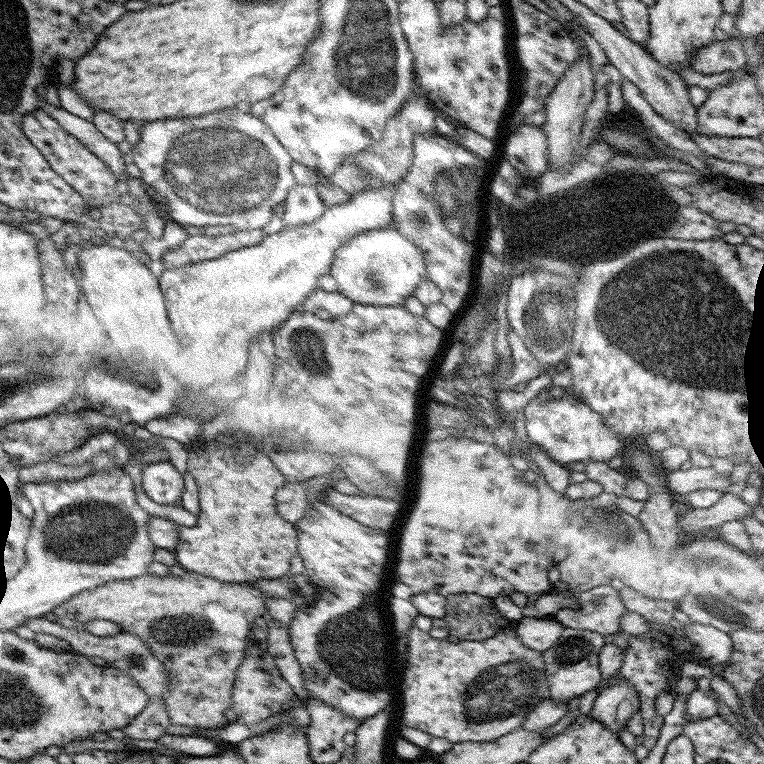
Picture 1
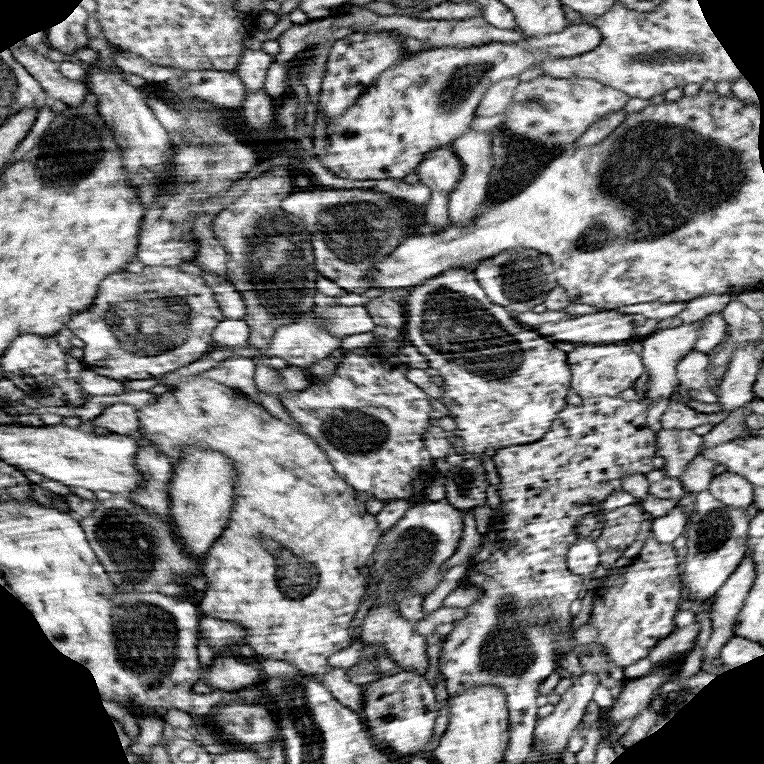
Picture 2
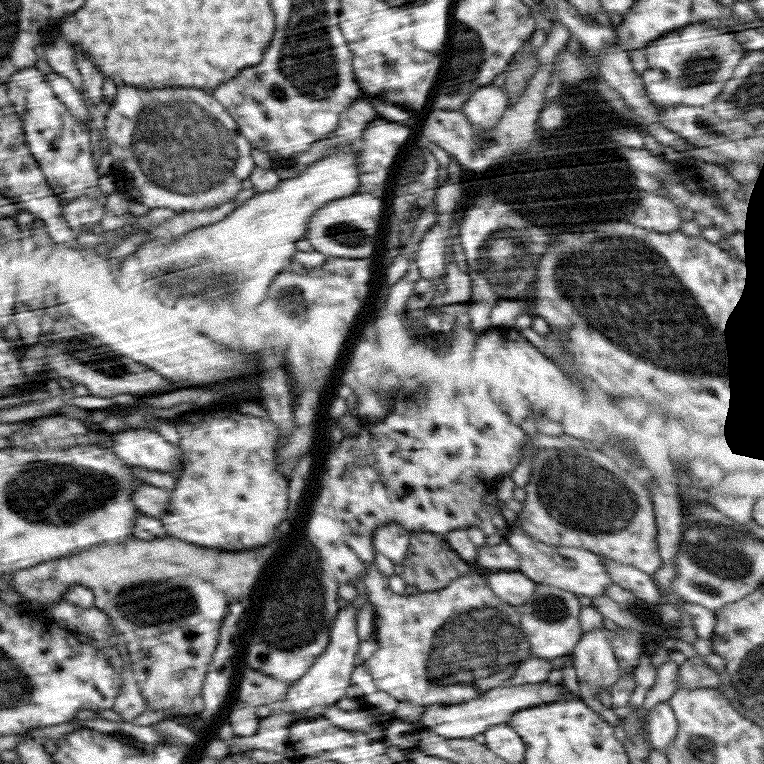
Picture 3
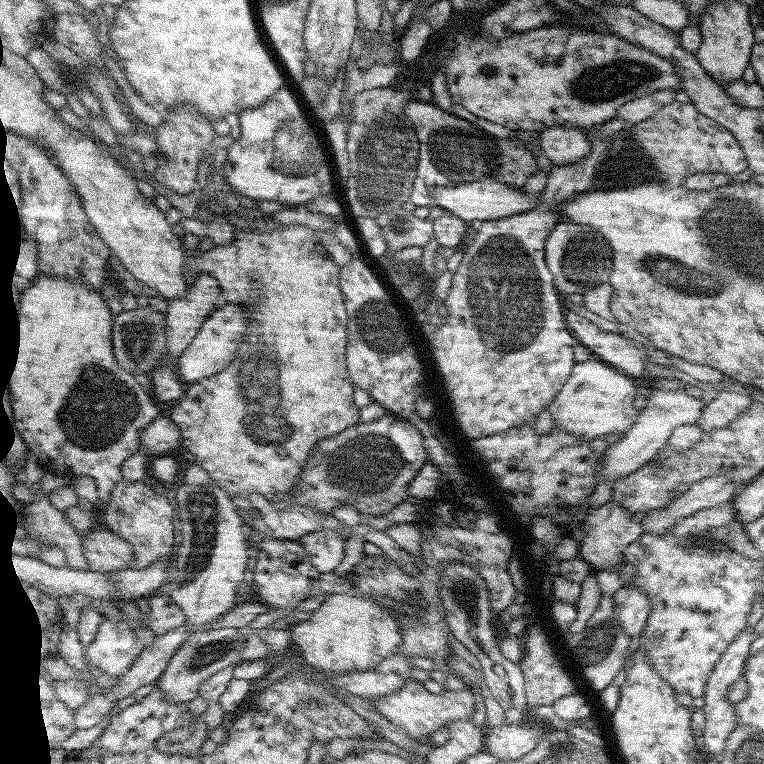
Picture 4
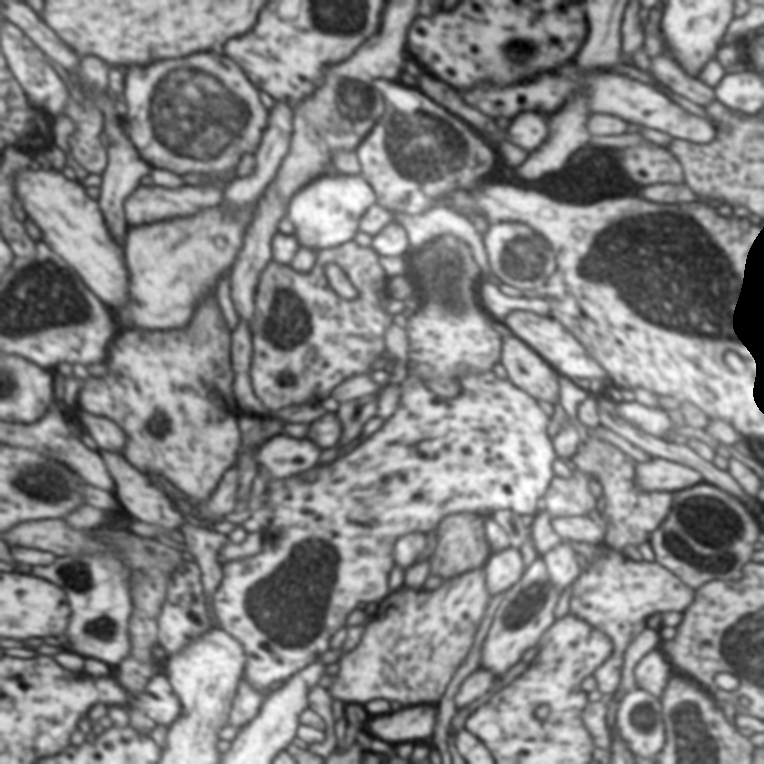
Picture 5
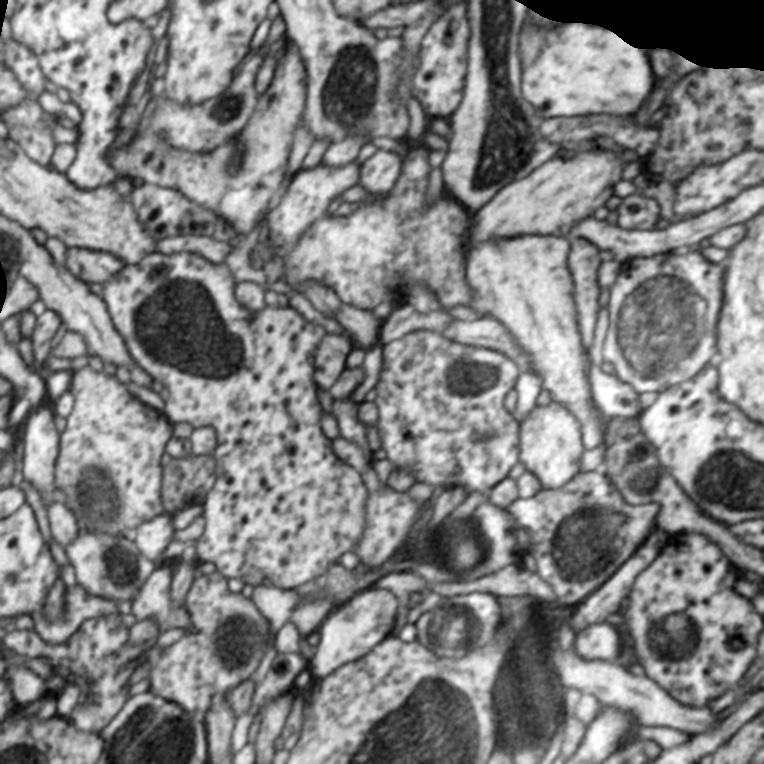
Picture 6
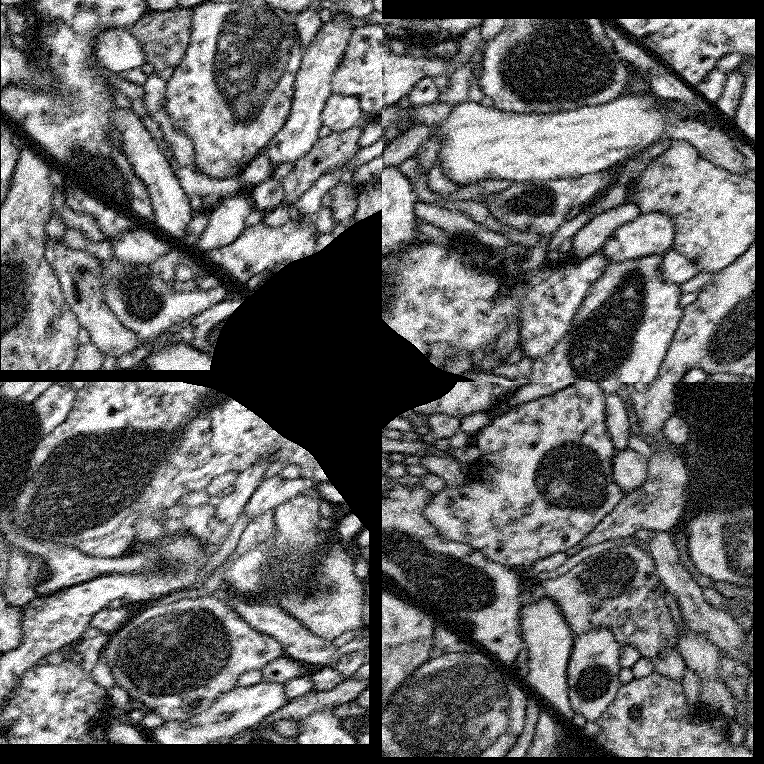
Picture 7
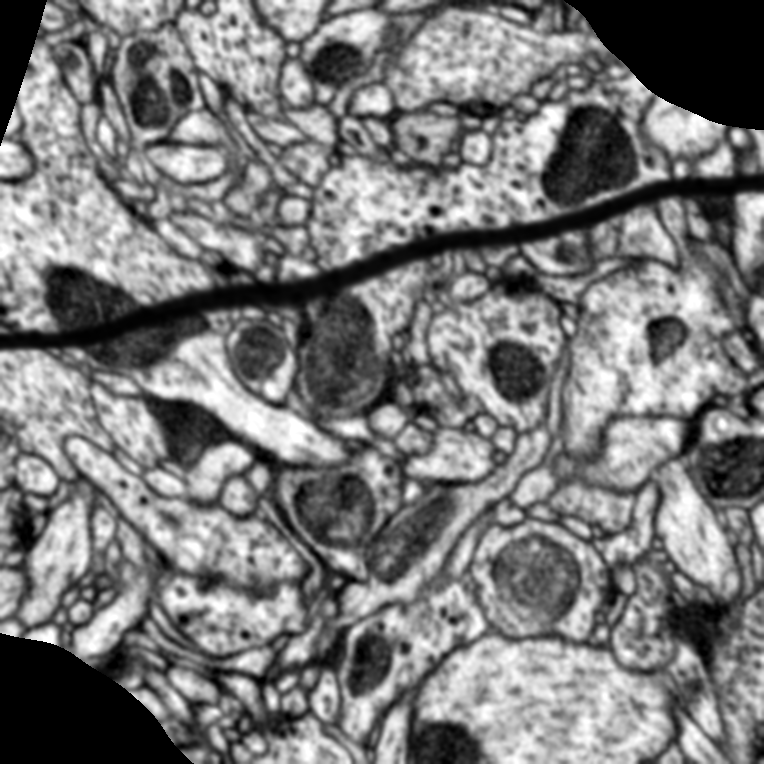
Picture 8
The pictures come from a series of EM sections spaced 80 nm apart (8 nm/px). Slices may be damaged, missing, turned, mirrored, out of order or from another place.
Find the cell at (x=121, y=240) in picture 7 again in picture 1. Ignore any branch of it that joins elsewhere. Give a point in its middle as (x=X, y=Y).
(x=326, y=736)

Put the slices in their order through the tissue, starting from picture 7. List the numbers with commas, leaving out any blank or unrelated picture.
7, 3, 1, 6, 5, 8, 2, 4

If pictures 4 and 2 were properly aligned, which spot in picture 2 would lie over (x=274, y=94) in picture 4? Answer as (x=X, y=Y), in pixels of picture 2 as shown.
(x=96, y=298)

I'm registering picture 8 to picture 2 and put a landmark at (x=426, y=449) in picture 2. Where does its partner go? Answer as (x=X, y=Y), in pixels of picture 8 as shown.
(x=482, y=301)

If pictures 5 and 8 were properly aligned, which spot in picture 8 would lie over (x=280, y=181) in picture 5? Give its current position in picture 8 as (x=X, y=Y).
(x=485, y=496)

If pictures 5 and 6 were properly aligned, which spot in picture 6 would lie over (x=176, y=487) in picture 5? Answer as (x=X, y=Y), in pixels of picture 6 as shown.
(x=324, y=228)

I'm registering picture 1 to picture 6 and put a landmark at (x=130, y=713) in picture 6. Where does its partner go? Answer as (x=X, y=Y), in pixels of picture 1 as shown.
(x=701, y=612)

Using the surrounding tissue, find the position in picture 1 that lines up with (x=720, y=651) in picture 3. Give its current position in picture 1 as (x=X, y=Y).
(x=736, y=675)

